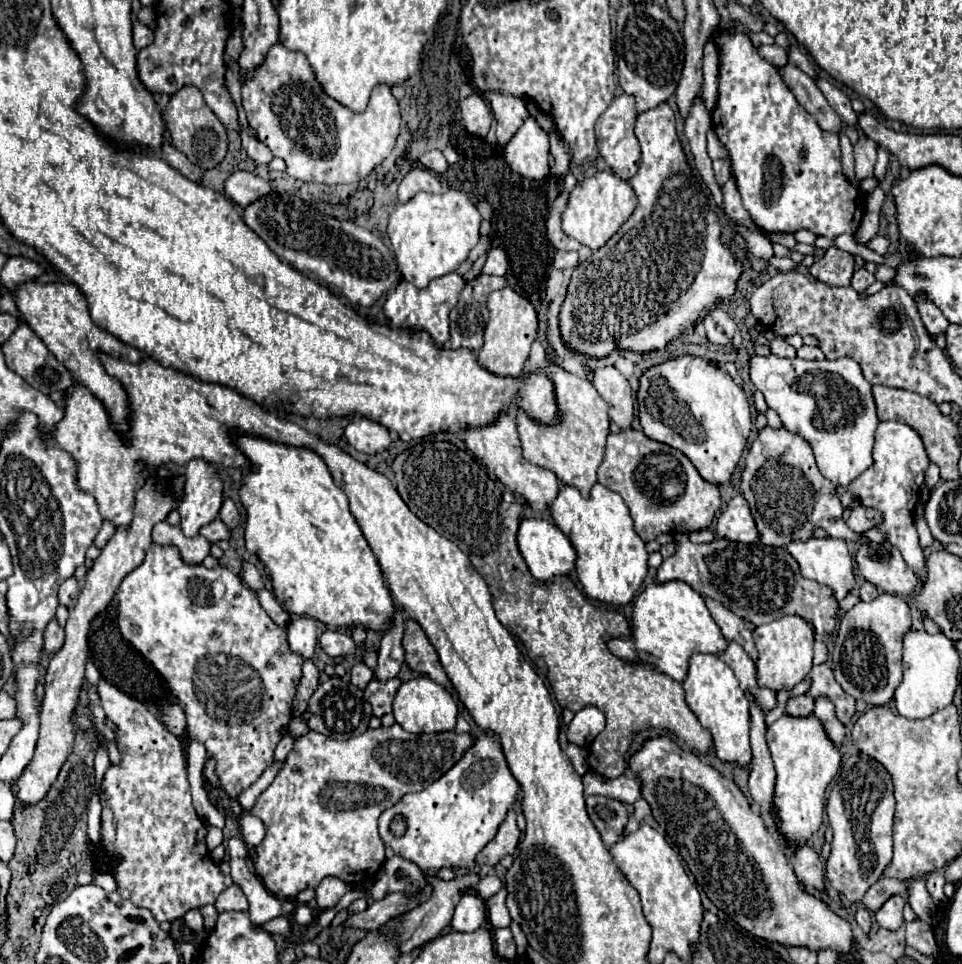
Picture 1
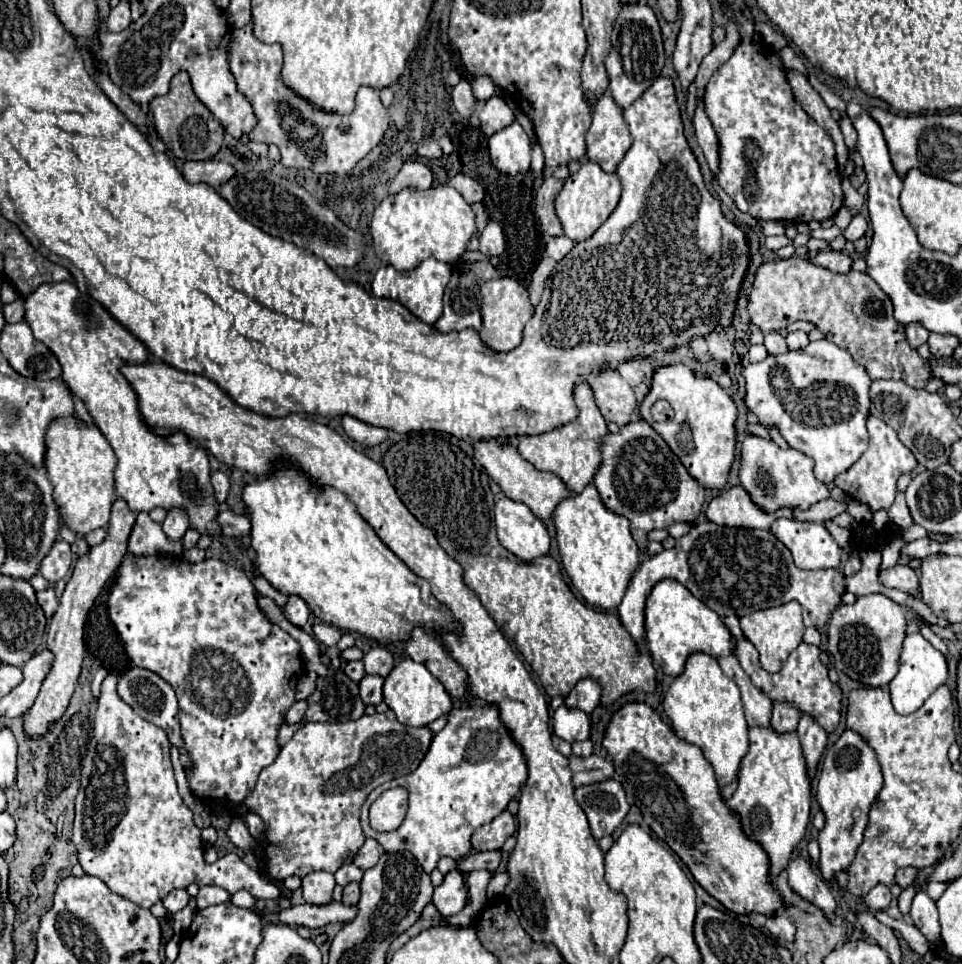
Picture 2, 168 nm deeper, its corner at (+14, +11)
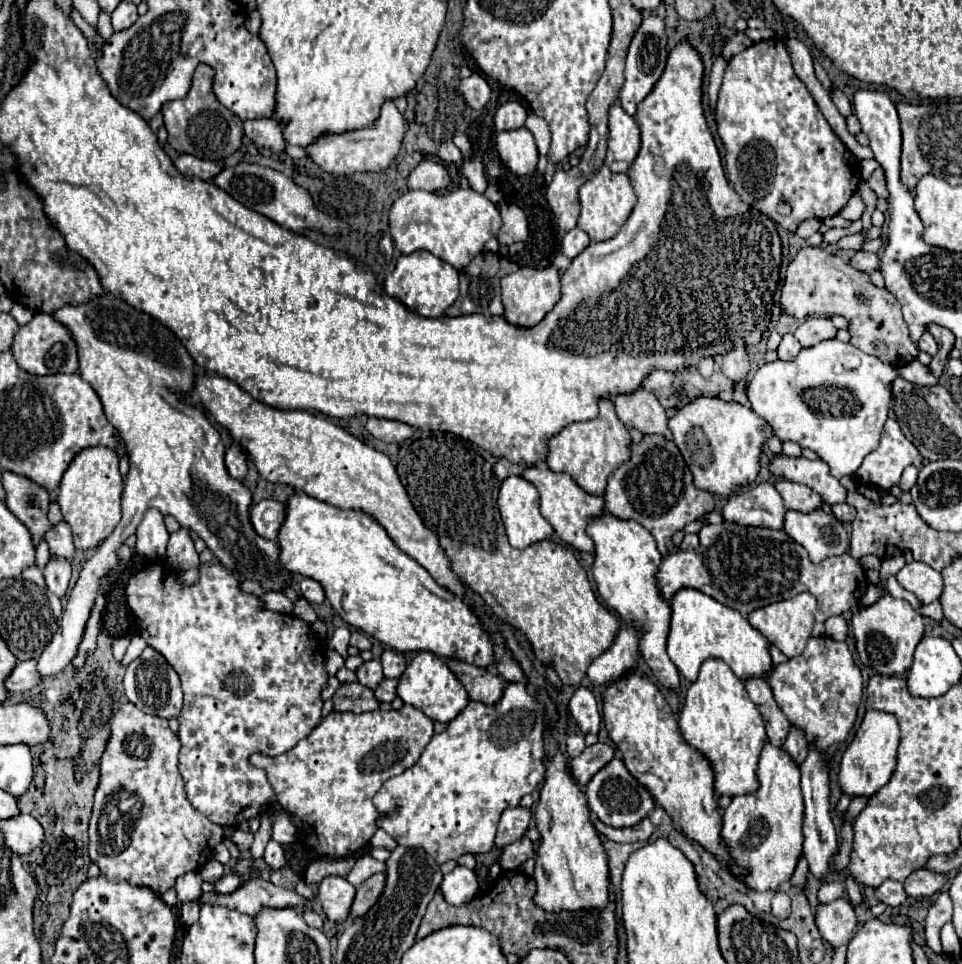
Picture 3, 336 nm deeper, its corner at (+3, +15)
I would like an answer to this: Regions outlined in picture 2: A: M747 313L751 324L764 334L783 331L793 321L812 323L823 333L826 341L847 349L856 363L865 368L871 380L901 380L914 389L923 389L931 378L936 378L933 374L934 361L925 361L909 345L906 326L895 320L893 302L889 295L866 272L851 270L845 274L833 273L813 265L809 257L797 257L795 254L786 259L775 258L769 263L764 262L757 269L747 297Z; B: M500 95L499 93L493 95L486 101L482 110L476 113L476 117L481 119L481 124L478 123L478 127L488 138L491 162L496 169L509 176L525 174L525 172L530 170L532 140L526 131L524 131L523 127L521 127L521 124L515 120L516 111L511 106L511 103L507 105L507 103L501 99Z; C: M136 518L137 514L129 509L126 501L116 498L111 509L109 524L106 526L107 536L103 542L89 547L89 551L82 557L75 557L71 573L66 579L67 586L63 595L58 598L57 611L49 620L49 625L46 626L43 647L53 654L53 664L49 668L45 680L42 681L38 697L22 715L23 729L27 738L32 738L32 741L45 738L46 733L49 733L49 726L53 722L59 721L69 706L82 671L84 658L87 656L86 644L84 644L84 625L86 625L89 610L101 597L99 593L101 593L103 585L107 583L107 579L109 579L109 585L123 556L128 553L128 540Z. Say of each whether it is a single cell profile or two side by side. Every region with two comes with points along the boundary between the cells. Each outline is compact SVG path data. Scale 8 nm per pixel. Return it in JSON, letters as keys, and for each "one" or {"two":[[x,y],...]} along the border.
{"A":"one","B":{"two":[[514,120],[500,128],[487,137]]},"C":"one"}

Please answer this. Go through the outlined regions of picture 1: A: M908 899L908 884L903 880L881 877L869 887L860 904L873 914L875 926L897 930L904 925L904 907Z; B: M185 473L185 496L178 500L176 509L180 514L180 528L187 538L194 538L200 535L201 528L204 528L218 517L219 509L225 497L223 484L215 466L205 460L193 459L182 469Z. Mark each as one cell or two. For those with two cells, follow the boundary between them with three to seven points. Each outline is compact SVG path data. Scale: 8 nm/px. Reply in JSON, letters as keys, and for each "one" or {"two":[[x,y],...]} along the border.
{"A":{"two":[[905,899],[898,894],[892,895],[873,914]]},"B":"one"}

